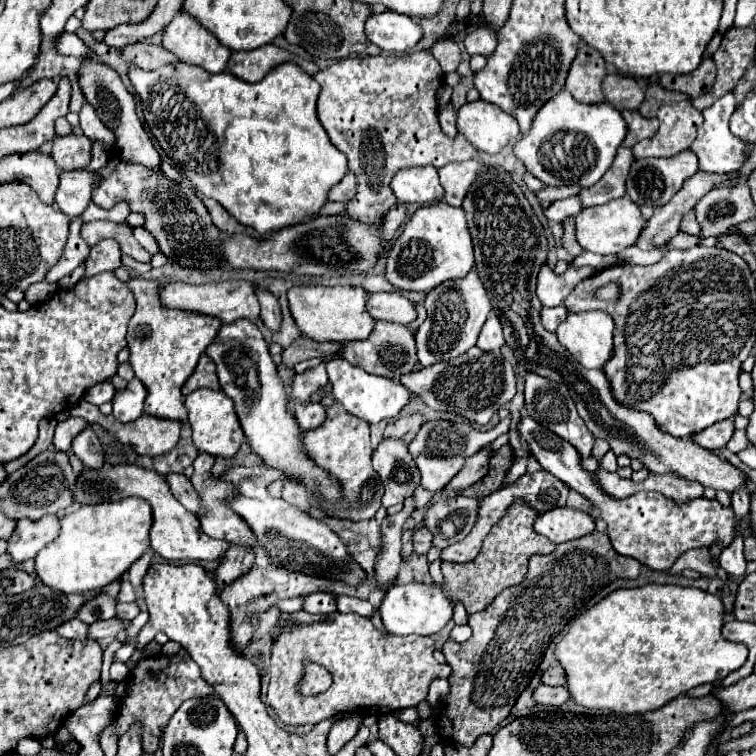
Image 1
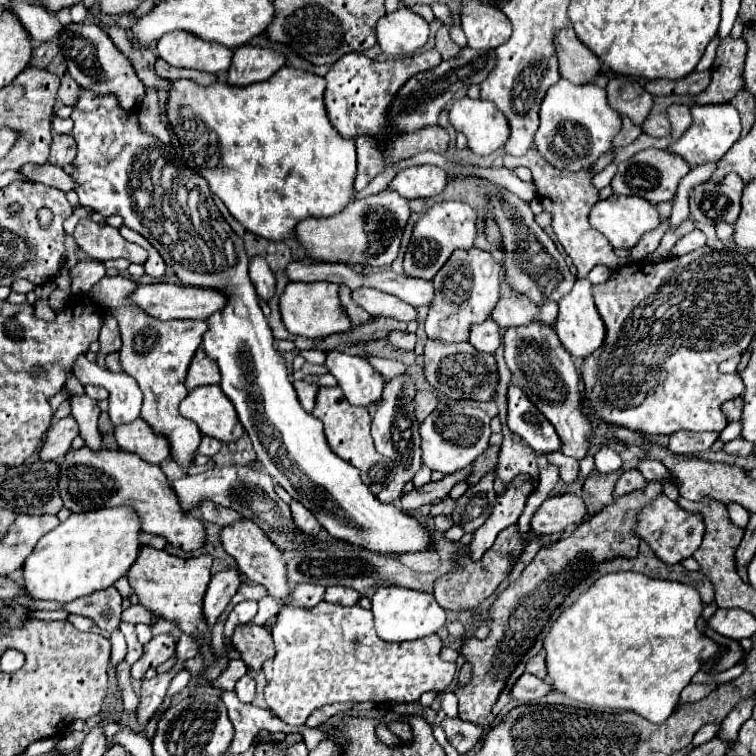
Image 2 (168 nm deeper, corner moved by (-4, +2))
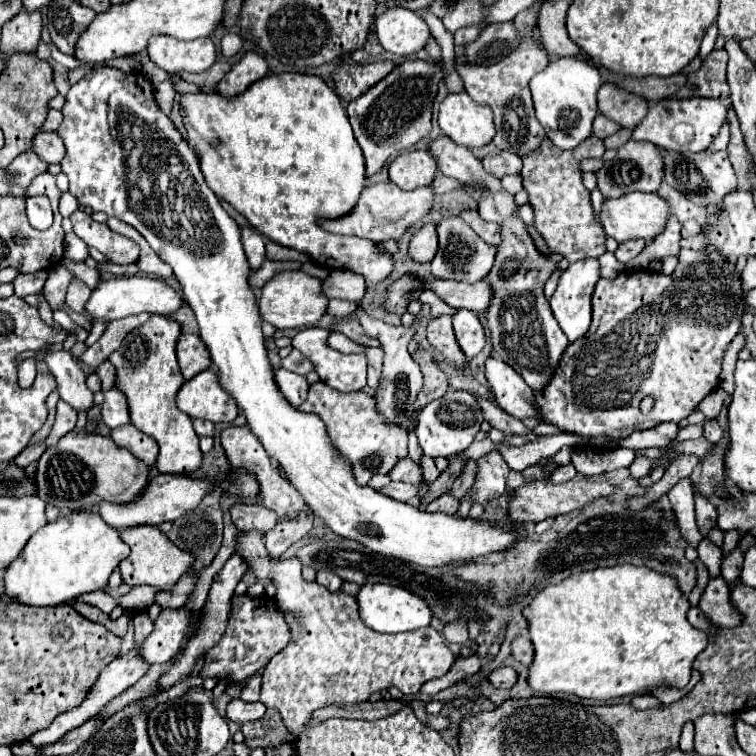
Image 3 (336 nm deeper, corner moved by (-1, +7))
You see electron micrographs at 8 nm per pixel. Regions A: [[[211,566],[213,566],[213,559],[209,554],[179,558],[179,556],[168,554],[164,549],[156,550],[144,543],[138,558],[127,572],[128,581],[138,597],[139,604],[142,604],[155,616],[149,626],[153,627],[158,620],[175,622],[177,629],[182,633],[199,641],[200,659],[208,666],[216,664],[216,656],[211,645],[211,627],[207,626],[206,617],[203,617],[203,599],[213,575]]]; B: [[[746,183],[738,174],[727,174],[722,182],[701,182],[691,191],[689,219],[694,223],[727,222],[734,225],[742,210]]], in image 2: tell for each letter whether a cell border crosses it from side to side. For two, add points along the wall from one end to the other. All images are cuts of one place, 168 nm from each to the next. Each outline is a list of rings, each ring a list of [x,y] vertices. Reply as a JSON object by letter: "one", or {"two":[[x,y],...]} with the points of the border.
{"A":"one","B":"one"}

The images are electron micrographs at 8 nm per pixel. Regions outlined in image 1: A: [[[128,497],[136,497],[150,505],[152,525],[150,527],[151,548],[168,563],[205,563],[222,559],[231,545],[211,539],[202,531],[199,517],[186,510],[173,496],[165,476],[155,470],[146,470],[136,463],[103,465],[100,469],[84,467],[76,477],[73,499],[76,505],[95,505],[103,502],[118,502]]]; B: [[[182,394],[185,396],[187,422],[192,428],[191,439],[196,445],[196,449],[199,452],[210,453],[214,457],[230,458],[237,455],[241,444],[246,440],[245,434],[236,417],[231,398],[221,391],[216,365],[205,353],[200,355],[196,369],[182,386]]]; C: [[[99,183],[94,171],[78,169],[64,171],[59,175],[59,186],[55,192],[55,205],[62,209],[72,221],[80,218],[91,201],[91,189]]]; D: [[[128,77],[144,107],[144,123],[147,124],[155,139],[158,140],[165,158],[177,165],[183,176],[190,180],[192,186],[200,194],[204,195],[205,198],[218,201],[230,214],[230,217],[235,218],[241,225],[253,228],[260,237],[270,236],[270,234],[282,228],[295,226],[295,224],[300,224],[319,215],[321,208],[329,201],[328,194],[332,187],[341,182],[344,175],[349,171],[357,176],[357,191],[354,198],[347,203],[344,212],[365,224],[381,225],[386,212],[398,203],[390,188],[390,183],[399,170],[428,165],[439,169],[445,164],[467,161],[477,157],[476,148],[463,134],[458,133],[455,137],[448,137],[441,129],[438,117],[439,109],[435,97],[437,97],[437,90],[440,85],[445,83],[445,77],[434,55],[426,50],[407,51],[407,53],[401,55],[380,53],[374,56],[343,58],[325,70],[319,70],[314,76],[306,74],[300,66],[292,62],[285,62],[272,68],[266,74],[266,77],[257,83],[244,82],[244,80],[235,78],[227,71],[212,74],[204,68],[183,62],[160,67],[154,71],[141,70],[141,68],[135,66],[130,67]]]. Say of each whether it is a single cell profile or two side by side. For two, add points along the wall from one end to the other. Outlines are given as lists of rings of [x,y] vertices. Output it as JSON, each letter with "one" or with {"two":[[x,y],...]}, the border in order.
{"A":"one","B":{"two":[[220,391],[201,387],[191,391],[185,397]]},"C":"one","D":{"two":[[313,76],[320,88],[316,115],[330,141],[345,156],[349,170]]}}

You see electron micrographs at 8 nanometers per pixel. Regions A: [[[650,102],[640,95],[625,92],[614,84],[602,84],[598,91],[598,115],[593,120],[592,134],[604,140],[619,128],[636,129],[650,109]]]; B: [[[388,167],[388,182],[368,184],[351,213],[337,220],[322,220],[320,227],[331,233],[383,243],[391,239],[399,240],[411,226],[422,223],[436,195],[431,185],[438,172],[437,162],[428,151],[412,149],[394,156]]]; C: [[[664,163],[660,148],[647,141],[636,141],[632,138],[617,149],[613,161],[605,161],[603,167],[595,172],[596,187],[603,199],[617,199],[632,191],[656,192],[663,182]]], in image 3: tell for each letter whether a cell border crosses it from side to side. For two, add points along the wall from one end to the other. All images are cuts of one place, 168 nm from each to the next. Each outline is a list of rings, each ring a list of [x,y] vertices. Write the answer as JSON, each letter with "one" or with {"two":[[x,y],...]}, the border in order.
{"A":{"two":[[598,112],[613,120],[620,127]]},"B":{"two":[[388,180],[405,190],[422,185],[430,185]]},"C":"one"}

